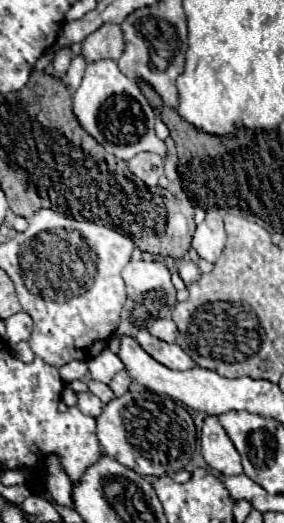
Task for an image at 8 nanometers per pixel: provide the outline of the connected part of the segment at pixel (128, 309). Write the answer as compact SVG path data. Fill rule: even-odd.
M142 259L130 261L124 269L124 283L128 287L128 299L122 309L122 323L116 329L112 343L108 343L112 353L118 353L122 337L136 337L138 331L148 329L148 325L152 325L152 321L166 317L170 313L170 309L176 305L176 289L170 281L170 271L160 261L142 261Z

